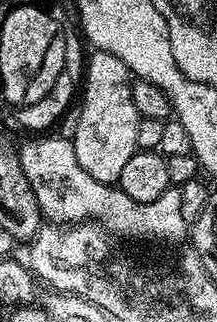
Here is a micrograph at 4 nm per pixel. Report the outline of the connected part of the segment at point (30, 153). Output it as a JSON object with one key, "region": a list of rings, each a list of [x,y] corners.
{"region":[[[41,135],[30,145],[25,145],[19,149],[21,166],[29,176],[31,187],[37,196],[37,202],[41,208],[42,214],[53,223],[100,223],[110,234],[121,237],[134,237],[137,241],[162,241],[165,245],[177,245],[181,240],[187,237],[187,222],[183,219],[183,210],[181,208],[181,190],[177,187],[170,187],[165,194],[155,203],[135,203],[127,194],[117,185],[104,185],[79,165],[79,159],[75,157],[75,147],[68,136],[49,137],[53,135]]]}

